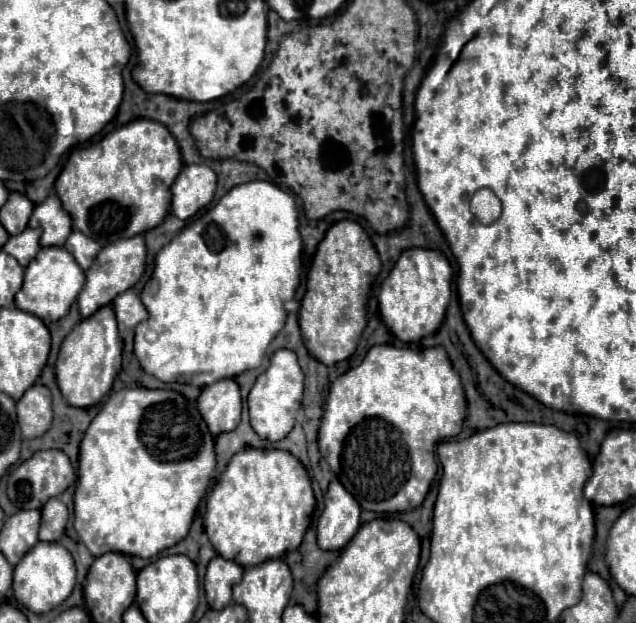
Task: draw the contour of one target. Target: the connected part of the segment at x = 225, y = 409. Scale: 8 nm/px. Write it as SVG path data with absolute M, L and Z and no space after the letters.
M219 380L201 390L197 408L213 436L231 432L241 420L241 394L235 380Z

